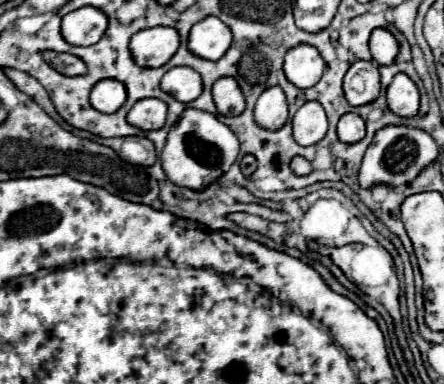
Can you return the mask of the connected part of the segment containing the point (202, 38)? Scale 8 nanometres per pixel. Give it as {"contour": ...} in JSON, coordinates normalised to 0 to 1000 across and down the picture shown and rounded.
{"contour":[[[459,44],[423,91],[423,128],[468,159],[495,154],[523,112],[518,76],[491,44]]]}

